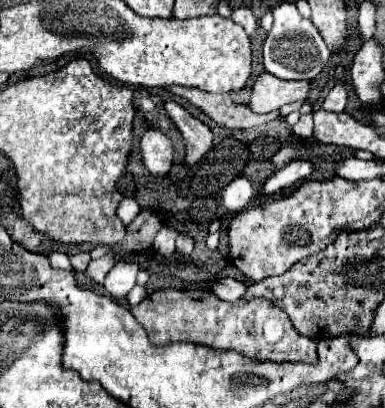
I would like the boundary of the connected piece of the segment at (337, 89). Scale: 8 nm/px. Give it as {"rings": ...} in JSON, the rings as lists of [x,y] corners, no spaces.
{"rings":[[[343,66],[337,68],[337,84],[333,86],[333,90],[329,92],[329,96],[323,102],[323,108],[329,112],[343,112],[347,106],[347,90],[343,84]]]}

